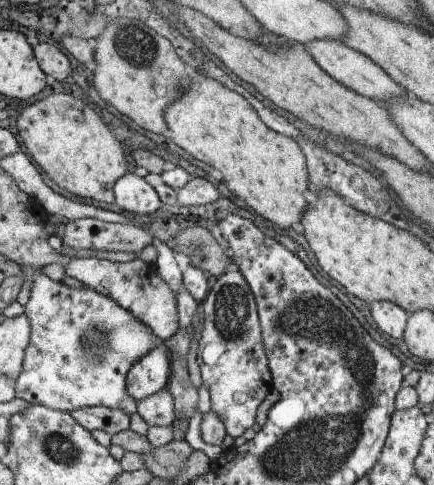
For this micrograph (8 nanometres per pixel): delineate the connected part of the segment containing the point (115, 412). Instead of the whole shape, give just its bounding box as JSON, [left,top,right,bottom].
[69,406,130,435]

